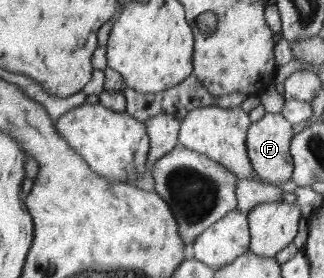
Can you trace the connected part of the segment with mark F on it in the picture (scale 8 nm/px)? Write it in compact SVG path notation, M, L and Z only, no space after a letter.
M265 113L260 120L253 122L249 126L246 137L246 149L251 166L261 180L272 185L292 180L294 164L290 153L290 142L293 136L291 122L281 113Z

